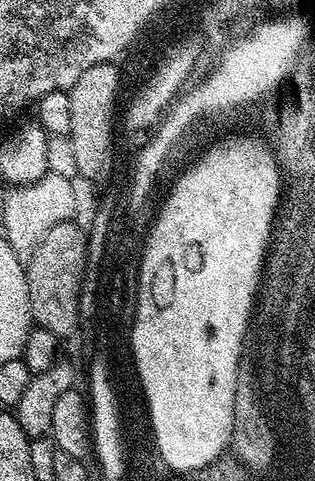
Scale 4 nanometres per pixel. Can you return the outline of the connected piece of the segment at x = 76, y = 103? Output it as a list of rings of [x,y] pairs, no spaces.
[[[116,64],[96,65],[87,67],[79,83],[75,83],[68,90],[71,105],[71,127],[68,137],[75,145],[73,160],[76,162],[77,177],[90,177],[96,179],[104,168],[105,154],[108,152],[109,144],[109,115],[112,109],[114,90],[122,87],[120,80],[114,77],[117,70]]]

